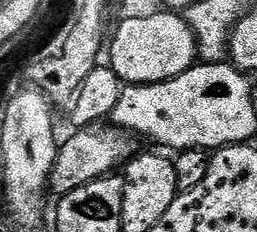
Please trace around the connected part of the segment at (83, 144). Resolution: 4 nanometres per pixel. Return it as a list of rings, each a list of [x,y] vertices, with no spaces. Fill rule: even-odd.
[[[91,126],[75,131],[73,134],[75,136],[61,141],[58,157],[50,172],[48,184],[53,195],[55,192],[55,197],[58,198],[72,194],[72,190],[77,190],[79,186],[88,186],[88,182],[92,182],[96,178],[117,173],[119,169],[129,164],[130,159],[137,156],[140,151],[139,137],[132,132],[124,131],[123,128]]]

